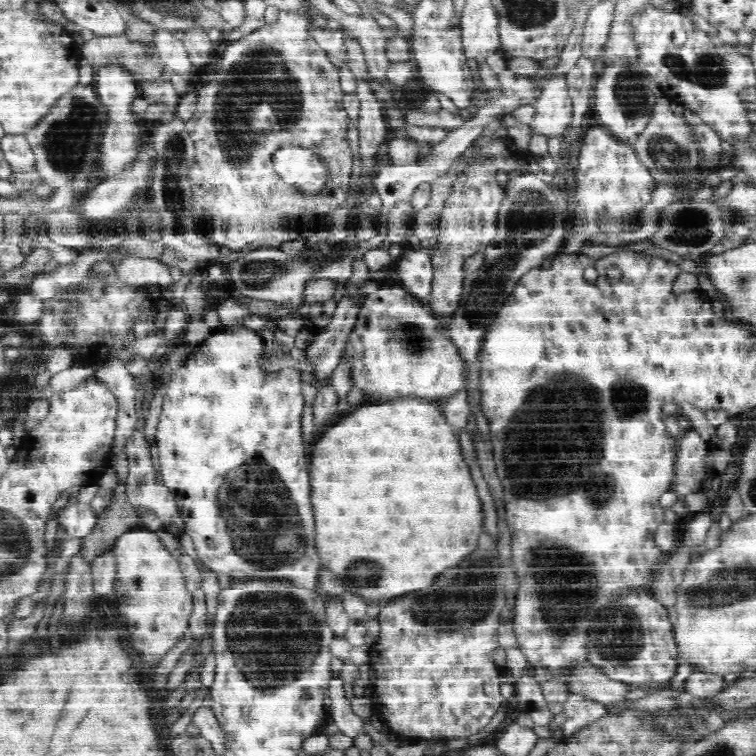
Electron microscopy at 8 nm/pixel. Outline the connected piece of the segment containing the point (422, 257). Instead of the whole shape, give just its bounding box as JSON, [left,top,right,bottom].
[396,248,434,302]

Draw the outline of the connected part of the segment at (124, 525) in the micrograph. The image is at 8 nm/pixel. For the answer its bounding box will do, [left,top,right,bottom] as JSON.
[78,483,139,564]

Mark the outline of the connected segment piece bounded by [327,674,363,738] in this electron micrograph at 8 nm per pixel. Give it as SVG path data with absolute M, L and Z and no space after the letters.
M333 674L328 683L327 696L330 697L328 713L337 730L352 738L362 730L362 717L351 707L350 699L344 691L344 680L340 674Z

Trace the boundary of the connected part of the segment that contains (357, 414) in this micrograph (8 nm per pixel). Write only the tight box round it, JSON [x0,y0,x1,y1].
[309,398,480,602]

